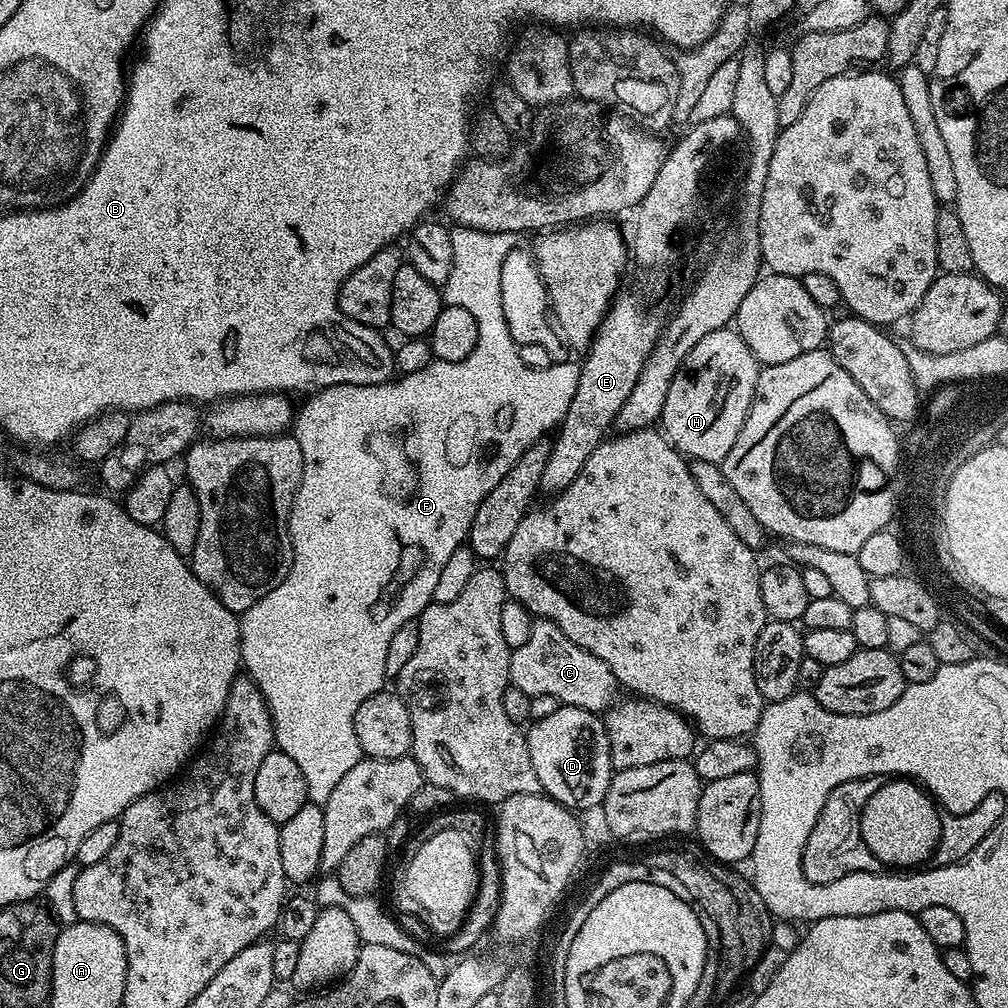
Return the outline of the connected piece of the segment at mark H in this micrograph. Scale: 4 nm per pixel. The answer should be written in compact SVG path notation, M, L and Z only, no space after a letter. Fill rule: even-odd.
M731 327L706 334L706 338L686 354L674 382L670 382L670 391L666 393L666 406L662 406L660 420L669 442L685 457L720 464L726 454L730 454L730 446L738 442L761 367L750 346L746 346Z

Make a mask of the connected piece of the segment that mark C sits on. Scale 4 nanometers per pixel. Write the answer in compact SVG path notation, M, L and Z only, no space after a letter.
M533 619L530 638L512 649L508 678L511 687L522 690L522 694L530 697L550 694L562 706L587 712L603 714L618 700L618 685L610 666L590 654L590 650L582 650L582 646L570 642L553 620Z

